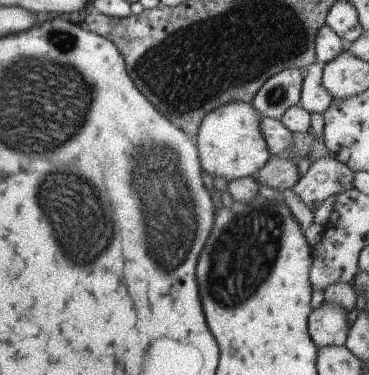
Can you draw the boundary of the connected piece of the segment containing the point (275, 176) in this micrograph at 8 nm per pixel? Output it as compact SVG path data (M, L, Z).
M282 156L269 157L256 176L257 182L280 191L292 188L300 180L295 162L289 157Z

